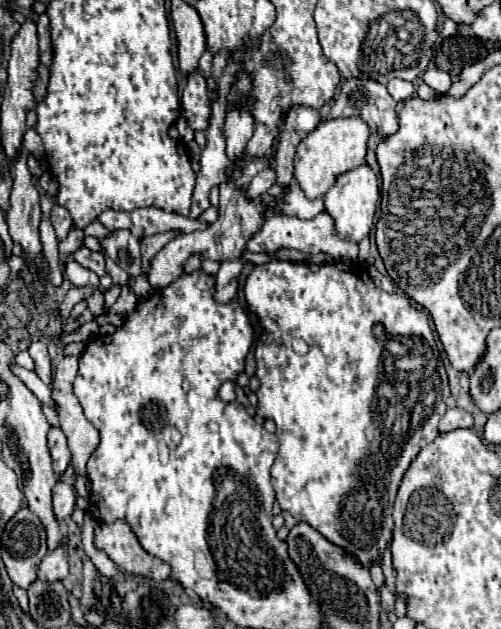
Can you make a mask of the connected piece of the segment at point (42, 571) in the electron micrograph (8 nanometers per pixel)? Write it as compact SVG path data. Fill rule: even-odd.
M60 546L44 556L42 564L38 566L38 580L56 582L56 580L64 580L66 576L68 576L68 558L64 546Z

